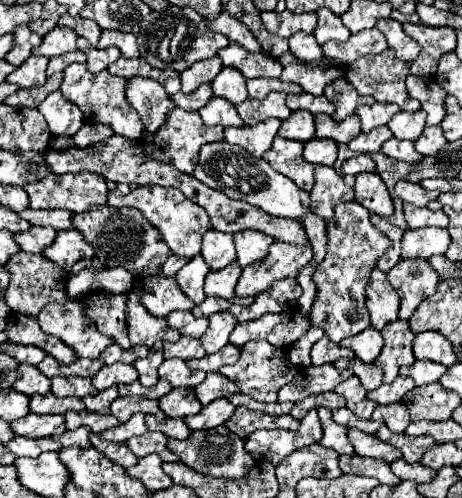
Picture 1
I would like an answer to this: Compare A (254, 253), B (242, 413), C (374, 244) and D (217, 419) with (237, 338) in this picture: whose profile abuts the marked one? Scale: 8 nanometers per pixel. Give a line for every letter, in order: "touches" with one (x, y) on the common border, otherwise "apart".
A: apart
B: apart
C: touches (310, 320)
D: apart

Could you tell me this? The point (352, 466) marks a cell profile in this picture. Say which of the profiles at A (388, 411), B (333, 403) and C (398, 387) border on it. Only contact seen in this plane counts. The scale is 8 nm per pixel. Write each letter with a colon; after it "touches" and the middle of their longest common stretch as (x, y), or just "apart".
A: apart
B: apart
C: apart

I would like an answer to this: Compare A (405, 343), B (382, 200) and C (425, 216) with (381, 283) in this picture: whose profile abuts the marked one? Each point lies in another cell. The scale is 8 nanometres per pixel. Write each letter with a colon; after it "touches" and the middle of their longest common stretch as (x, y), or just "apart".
A: touches (388, 322)
B: apart
C: apart

